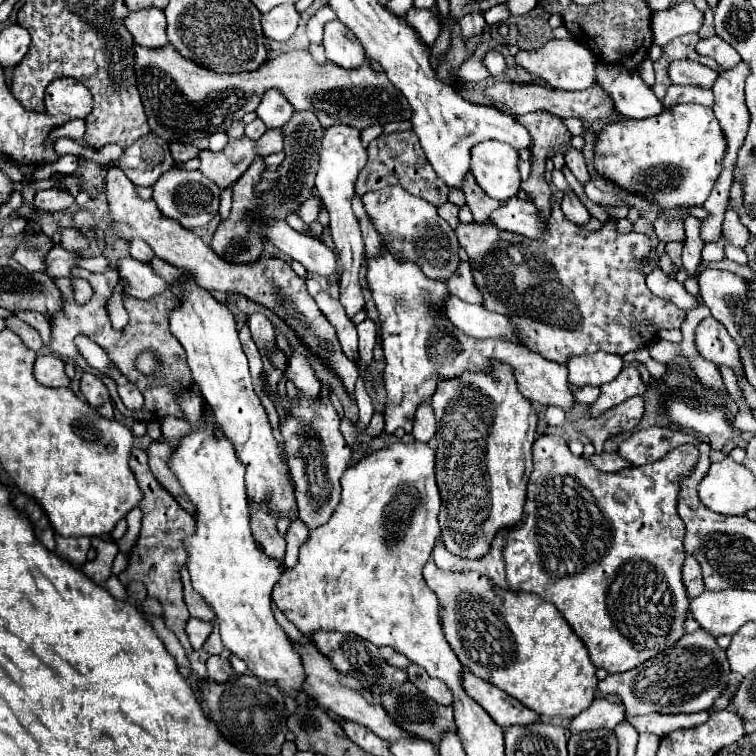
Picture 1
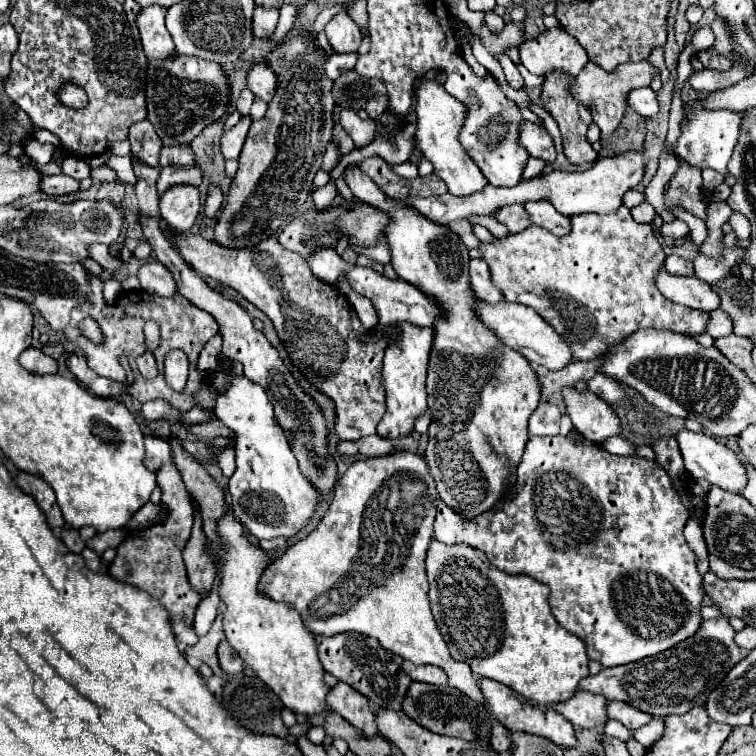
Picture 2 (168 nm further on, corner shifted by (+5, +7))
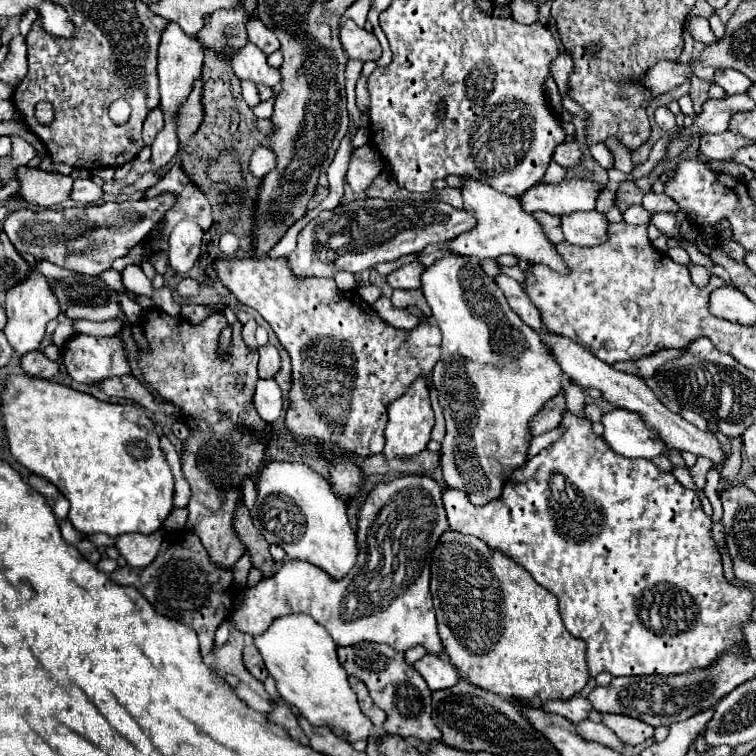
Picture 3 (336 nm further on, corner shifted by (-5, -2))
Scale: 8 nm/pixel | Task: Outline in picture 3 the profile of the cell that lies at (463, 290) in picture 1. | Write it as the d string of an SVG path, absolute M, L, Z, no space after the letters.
M497 274L495 282L499 284L499 288L503 290L503 294L507 296L507 304L511 304L511 310L527 324L531 326L535 332L543 330L541 318L539 318L539 310L533 306L533 302L527 298L527 294L523 292L521 284L505 274Z

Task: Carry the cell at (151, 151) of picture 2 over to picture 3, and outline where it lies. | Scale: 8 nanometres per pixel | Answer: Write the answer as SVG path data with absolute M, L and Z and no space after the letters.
M155 108L149 112L145 124L143 124L143 142L145 146L153 144L153 138L157 136L157 132L163 130L163 112L161 108Z

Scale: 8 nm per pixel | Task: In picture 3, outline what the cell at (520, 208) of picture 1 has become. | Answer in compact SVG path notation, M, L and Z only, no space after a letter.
M575 212L571 216L561 216L563 236L569 244L591 248L603 244L607 220L599 212Z

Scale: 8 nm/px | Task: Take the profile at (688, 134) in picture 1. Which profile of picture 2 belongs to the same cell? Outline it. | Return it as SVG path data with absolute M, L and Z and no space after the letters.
M697 101L685 103L685 121L681 123L681 137L679 141L673 145L675 153L679 155L681 161L687 161L693 167L701 167L701 169L715 169L725 176L725 183L729 187L733 187L736 179L727 170L727 164L731 155L733 155L733 147L737 145L737 139L741 135L741 123L743 123L743 115L735 113L735 111L701 111L701 107L697 107Z

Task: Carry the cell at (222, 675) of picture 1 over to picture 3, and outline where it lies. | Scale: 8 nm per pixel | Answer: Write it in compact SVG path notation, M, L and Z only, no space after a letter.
M247 642L245 644L245 648L243 648L243 664L245 664L245 668L249 670L249 674L251 676L255 676L257 680L265 680L269 674L267 674L267 670L263 670L263 660L261 660L261 654L257 652L257 648L251 644L251 642Z

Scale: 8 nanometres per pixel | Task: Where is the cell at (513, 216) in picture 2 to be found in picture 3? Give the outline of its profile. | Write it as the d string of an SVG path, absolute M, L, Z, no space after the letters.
M535 212L533 216L541 224L547 240L551 240L553 244L559 244L561 240L565 240L563 232L561 232L561 220L559 220L559 216L551 216L551 214L545 214L545 212Z

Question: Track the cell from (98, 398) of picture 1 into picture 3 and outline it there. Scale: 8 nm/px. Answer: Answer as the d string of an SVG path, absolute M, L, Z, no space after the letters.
M79 334L67 342L63 362L71 378L87 386L95 386L113 376L121 378L131 374L117 336L95 338Z

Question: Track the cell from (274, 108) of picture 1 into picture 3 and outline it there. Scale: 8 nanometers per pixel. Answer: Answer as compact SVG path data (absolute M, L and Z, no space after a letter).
M247 44L241 50L235 50L229 54L233 72L239 80L251 80L255 86L267 86L273 88L279 84L281 76L279 70L267 64L267 56L255 48L255 44Z

